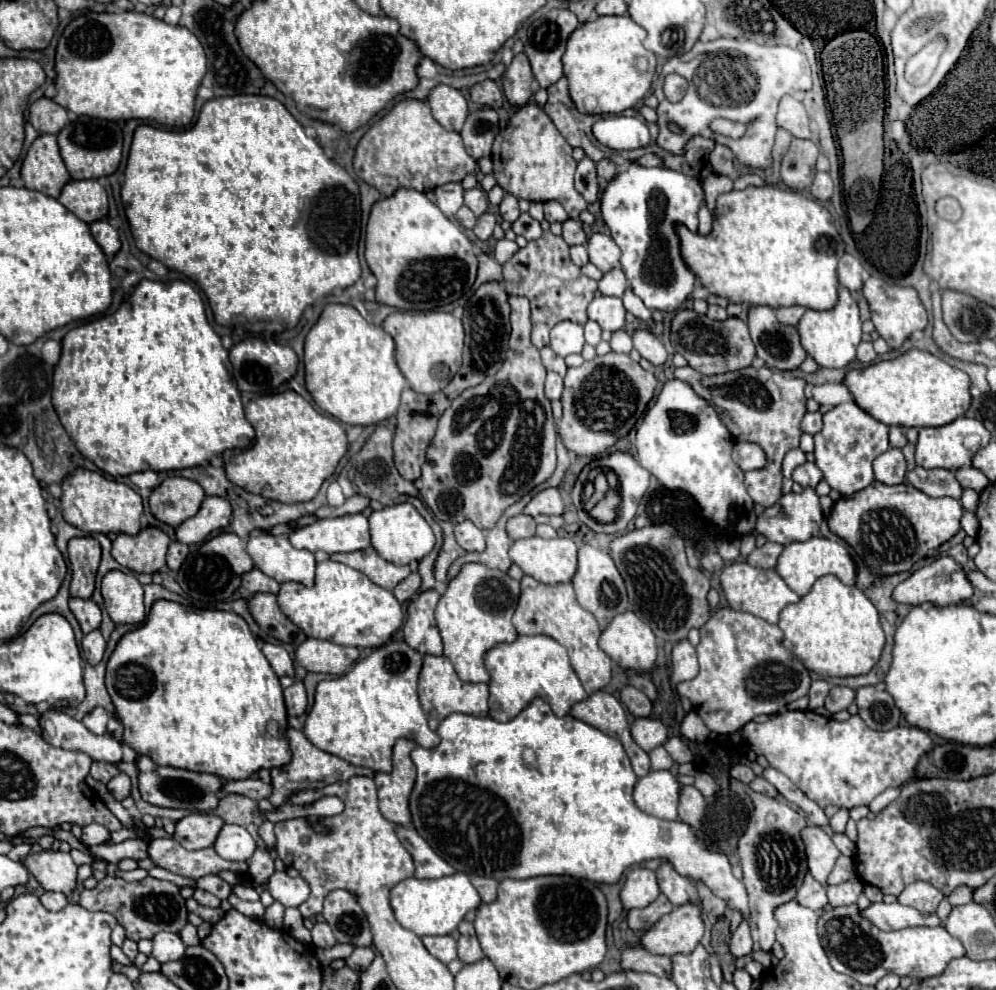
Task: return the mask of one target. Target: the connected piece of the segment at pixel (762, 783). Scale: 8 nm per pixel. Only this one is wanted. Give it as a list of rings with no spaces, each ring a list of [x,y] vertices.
[[[755,777],[749,787],[753,787],[753,791],[763,793],[763,795],[769,795],[769,797],[777,797],[779,795],[779,791],[767,779],[763,779],[763,777]]]

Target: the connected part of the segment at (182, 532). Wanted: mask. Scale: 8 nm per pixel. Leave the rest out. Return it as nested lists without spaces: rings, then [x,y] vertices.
[[[205,497],[199,511],[185,519],[177,529],[175,537],[179,543],[191,545],[207,539],[211,533],[225,529],[231,519],[231,505],[223,497]]]

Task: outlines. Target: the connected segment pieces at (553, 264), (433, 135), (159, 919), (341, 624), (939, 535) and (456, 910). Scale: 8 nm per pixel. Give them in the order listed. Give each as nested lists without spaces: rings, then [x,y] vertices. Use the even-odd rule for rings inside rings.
[[[543,231],[539,239],[529,241],[527,247],[519,249],[503,265],[503,277],[503,285],[509,295],[523,295],[531,301],[531,341],[537,349],[549,345],[549,331],[559,321],[569,319],[583,325],[587,321],[587,305],[597,291],[597,281],[579,271],[579,267],[569,259],[569,245],[563,241],[563,237],[553,235],[551,231]]]
[[[403,99],[383,115],[361,137],[355,147],[353,169],[359,179],[373,185],[381,195],[393,195],[395,189],[409,187],[417,191],[431,191],[451,181],[463,181],[467,173],[473,173],[477,161],[467,155],[461,135],[457,131],[443,129],[431,115],[429,105],[419,99]]]
[[[105,877],[99,881],[95,889],[83,889],[79,905],[89,911],[107,911],[111,913],[119,925],[125,927],[127,937],[133,941],[151,939],[157,931],[179,933],[187,923],[187,907],[185,899],[179,895],[179,887],[169,881],[159,881],[153,877],[145,877],[143,881],[127,883],[119,877]]]
[[[331,559],[317,563],[315,585],[309,589],[295,581],[281,583],[277,603],[285,617],[301,627],[307,637],[359,649],[375,649],[385,645],[391,635],[403,625],[401,605],[389,589],[375,585],[361,571]]]
[[[873,481],[869,487],[857,491],[853,497],[841,497],[829,517],[829,529],[861,555],[875,575],[893,575],[909,571],[913,563],[923,559],[929,551],[949,541],[959,529],[963,507],[953,497],[927,497],[907,485],[883,485]]]
[[[455,873],[441,879],[417,879],[409,877],[399,881],[389,893],[391,909],[395,919],[415,935],[449,935],[457,929],[467,911],[477,909],[481,905],[481,897],[477,889],[471,885],[465,873]]]

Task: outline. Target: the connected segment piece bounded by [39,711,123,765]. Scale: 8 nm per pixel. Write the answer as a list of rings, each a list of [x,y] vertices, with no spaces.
[[[49,711],[41,715],[41,727],[43,727],[43,739],[49,743],[49,719],[55,725],[55,737],[53,745],[63,749],[75,749],[87,753],[93,761],[103,763],[119,763],[123,757],[123,743],[117,741],[111,733],[95,735],[91,733],[81,721],[61,713],[61,711]]]

